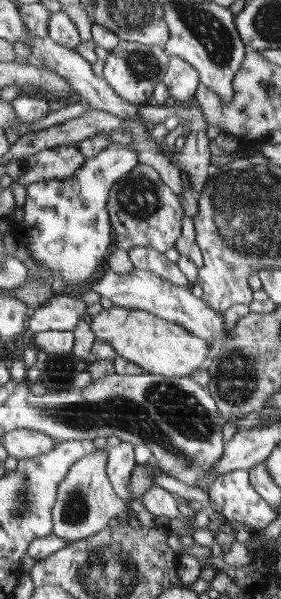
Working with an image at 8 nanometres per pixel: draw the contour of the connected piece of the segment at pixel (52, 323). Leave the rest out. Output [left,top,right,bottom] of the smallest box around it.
[29,293,87,332]

